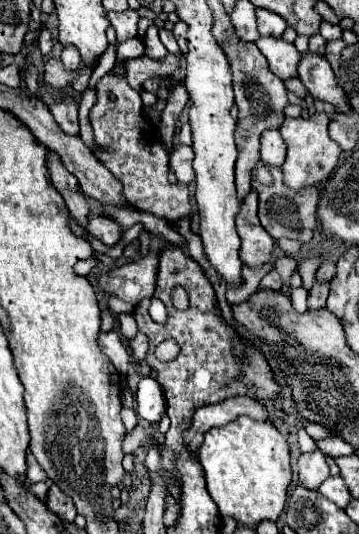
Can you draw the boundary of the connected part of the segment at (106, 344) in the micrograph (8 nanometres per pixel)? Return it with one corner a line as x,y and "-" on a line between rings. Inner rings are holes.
115,331
109,333
101,333
99,335
99,347
101,351
105,351
105,355
111,359
111,363
115,365
115,369
121,375
127,375
127,369
131,365
131,353
127,351
127,347
123,345
123,341
119,339
119,335
115,335

